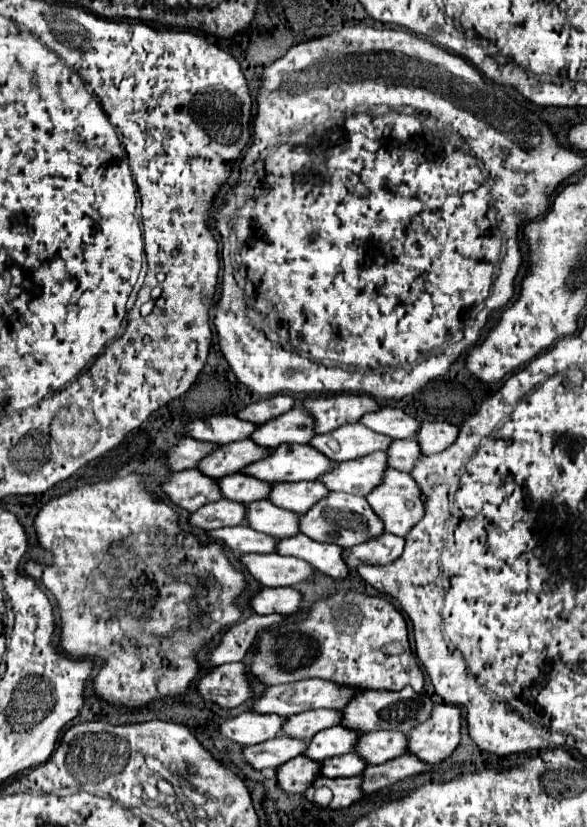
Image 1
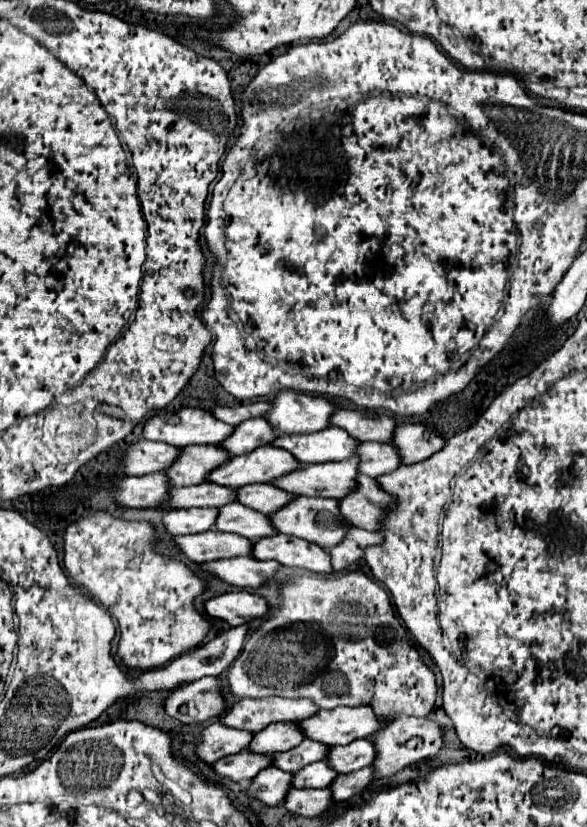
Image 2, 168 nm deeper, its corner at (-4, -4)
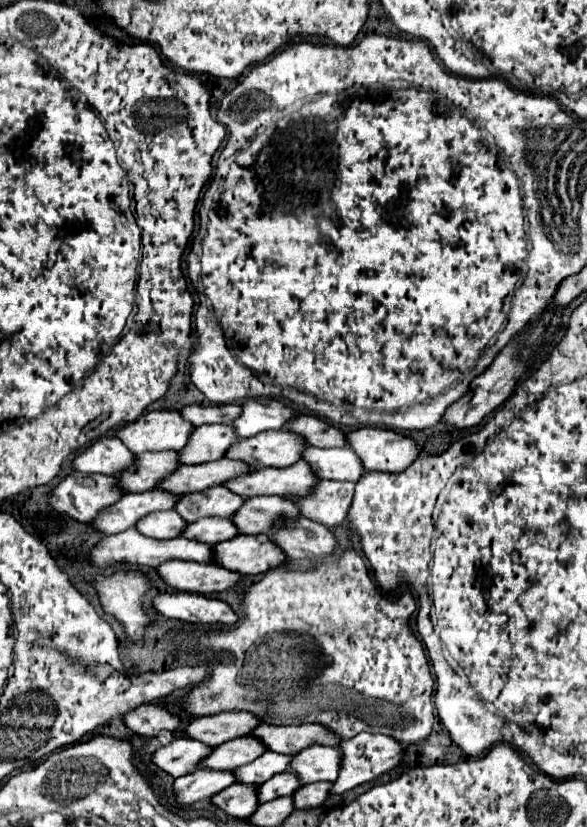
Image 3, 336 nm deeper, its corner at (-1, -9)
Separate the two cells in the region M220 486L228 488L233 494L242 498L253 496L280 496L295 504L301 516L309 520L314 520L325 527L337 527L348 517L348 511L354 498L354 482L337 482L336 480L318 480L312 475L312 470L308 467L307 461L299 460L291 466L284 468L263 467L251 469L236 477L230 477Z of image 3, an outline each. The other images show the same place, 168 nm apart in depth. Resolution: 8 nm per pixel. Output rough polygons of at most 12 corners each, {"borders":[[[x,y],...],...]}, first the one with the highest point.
{"borders":[[[307,461],[251,469],[220,486],[242,498],[308,494]],[[318,480],[282,498],[330,528],[348,517],[354,482]]]}

